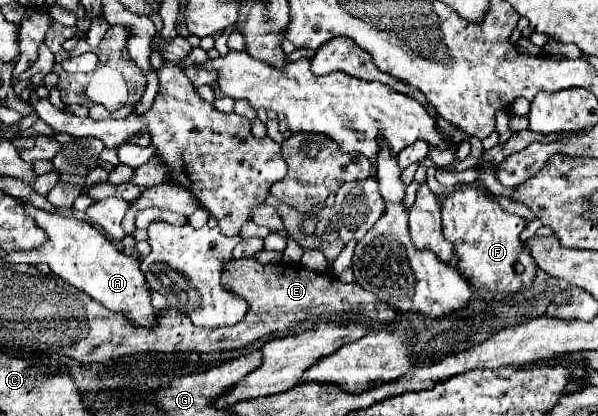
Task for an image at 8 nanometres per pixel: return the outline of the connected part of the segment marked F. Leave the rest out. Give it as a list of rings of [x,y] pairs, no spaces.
[[[457,185],[457,191],[443,201],[443,237],[453,243],[461,275],[481,291],[507,297],[525,291],[533,283],[537,265],[519,241],[519,233],[525,227],[527,221],[523,217],[505,213],[487,191],[473,185]]]

